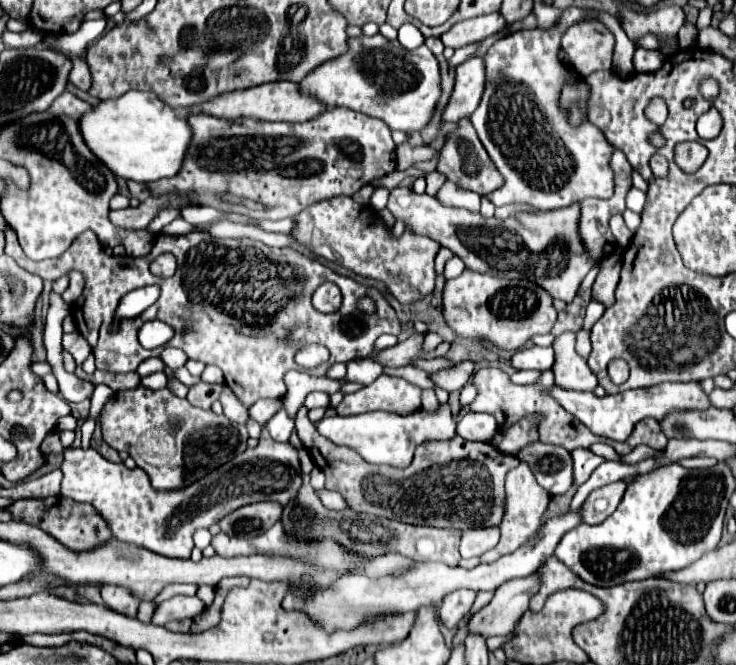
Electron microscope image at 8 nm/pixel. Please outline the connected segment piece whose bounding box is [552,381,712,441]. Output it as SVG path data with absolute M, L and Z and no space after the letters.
M698 381L658 383L654 387L632 389L632 391L624 391L624 393L616 393L616 395L606 395L606 397L596 397L588 391L566 391L566 389L558 389L556 385L554 385L552 393L554 393L554 399L570 415L574 415L578 421L582 421L588 429L592 429L592 433L614 439L614 441L624 441L632 433L634 425L646 417L654 417L656 421L662 421L662 417L666 417L666 413L670 413L670 411L690 411L690 409L702 411L702 409L712 407L708 393L704 393L704 389Z

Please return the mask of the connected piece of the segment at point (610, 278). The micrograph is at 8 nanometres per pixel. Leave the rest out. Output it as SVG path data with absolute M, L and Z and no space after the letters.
M610 255L600 261L600 271L592 285L591 295L606 307L614 303L614 289L620 279L620 255Z

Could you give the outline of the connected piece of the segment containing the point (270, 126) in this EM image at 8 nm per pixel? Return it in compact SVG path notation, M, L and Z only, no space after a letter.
M346 107L328 109L320 117L306 121L306 123L270 123L270 121L254 121L240 117L236 121L218 119L208 113L190 113L188 123L194 129L194 139L188 149L186 161L176 177L160 179L150 183L152 195L162 193L196 193L198 205L210 205L216 209L228 211L228 203L220 199L222 193L232 193L238 197L246 197L252 201L262 203L264 211L248 211L244 205L236 205L236 213L248 213L252 217L266 217L266 219L282 219L294 217L304 207L330 199L336 195L354 195L360 187L370 185L374 179L380 179L396 169L396 143L392 141L392 131L384 121L374 117L356 113Z

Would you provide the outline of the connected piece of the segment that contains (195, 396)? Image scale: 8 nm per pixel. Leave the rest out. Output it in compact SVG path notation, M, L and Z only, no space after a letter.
M198 383L194 387L190 387L188 391L188 401L194 405L194 407L200 407L200 409L210 409L210 405L220 397L222 393L222 385L210 385L210 383Z

